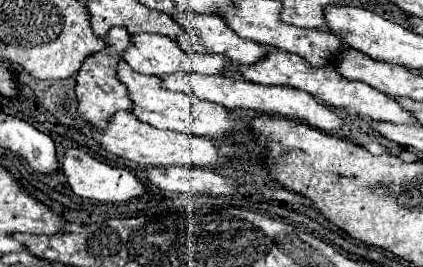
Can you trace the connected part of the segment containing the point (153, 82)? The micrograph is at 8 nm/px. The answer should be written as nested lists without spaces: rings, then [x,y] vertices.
[[[119,61],[117,65],[117,79],[127,87],[129,99],[133,101],[131,113],[141,123],[155,125],[157,129],[179,131],[185,135],[209,135],[217,139],[227,139],[233,129],[231,113],[225,107],[197,99],[197,97],[189,97],[187,93],[171,93],[167,89],[159,89],[159,77],[139,75],[125,61]]]

